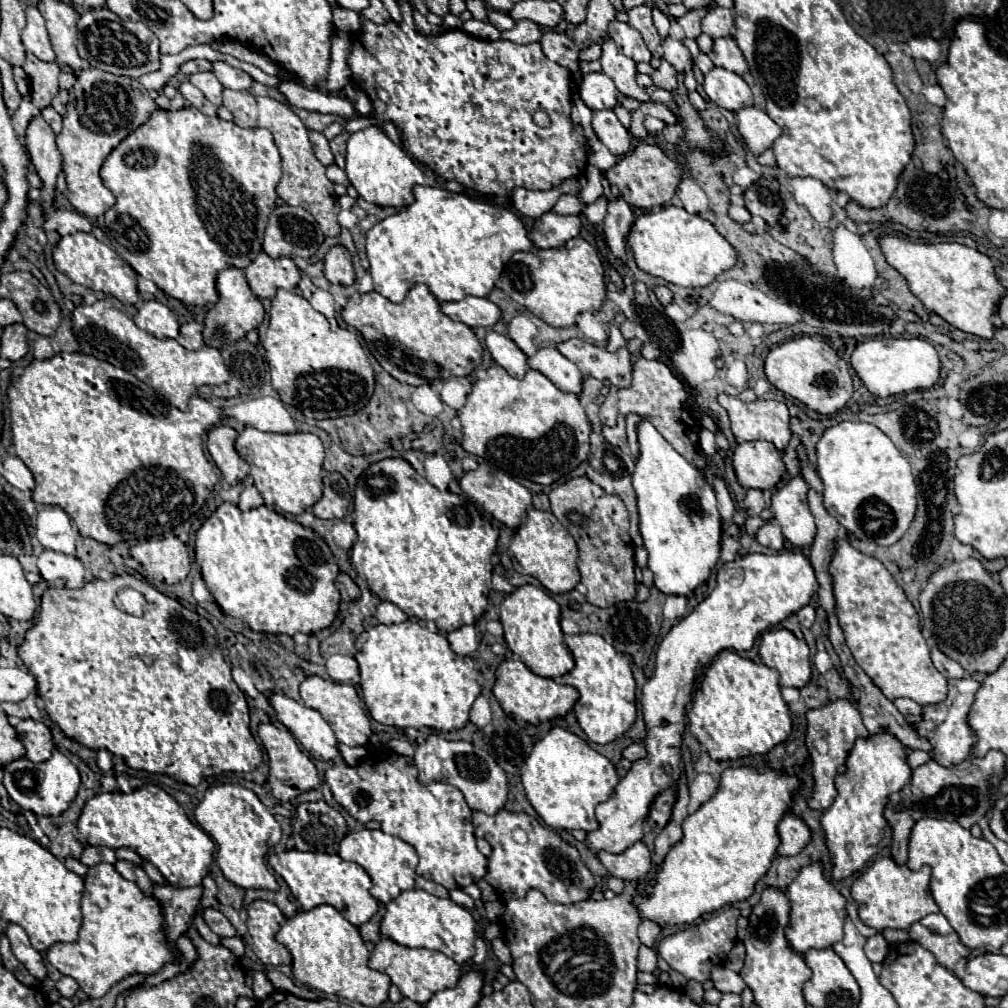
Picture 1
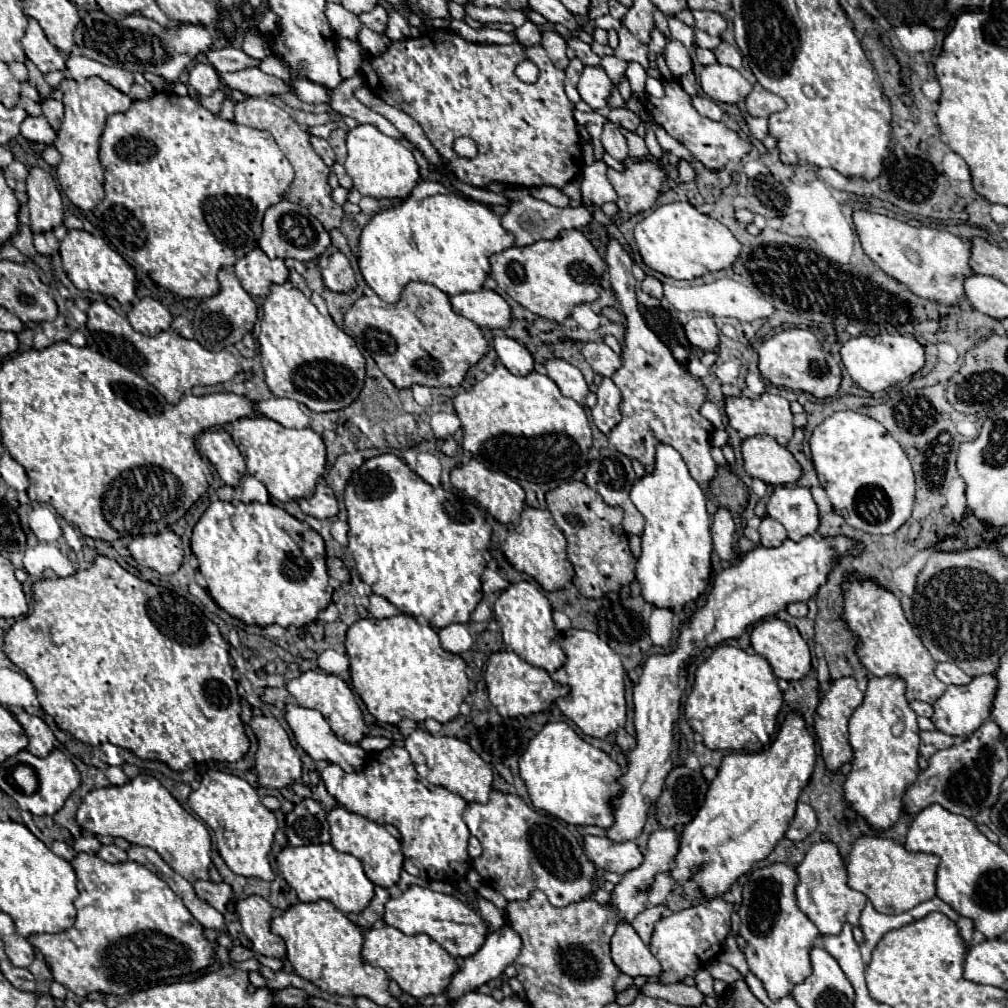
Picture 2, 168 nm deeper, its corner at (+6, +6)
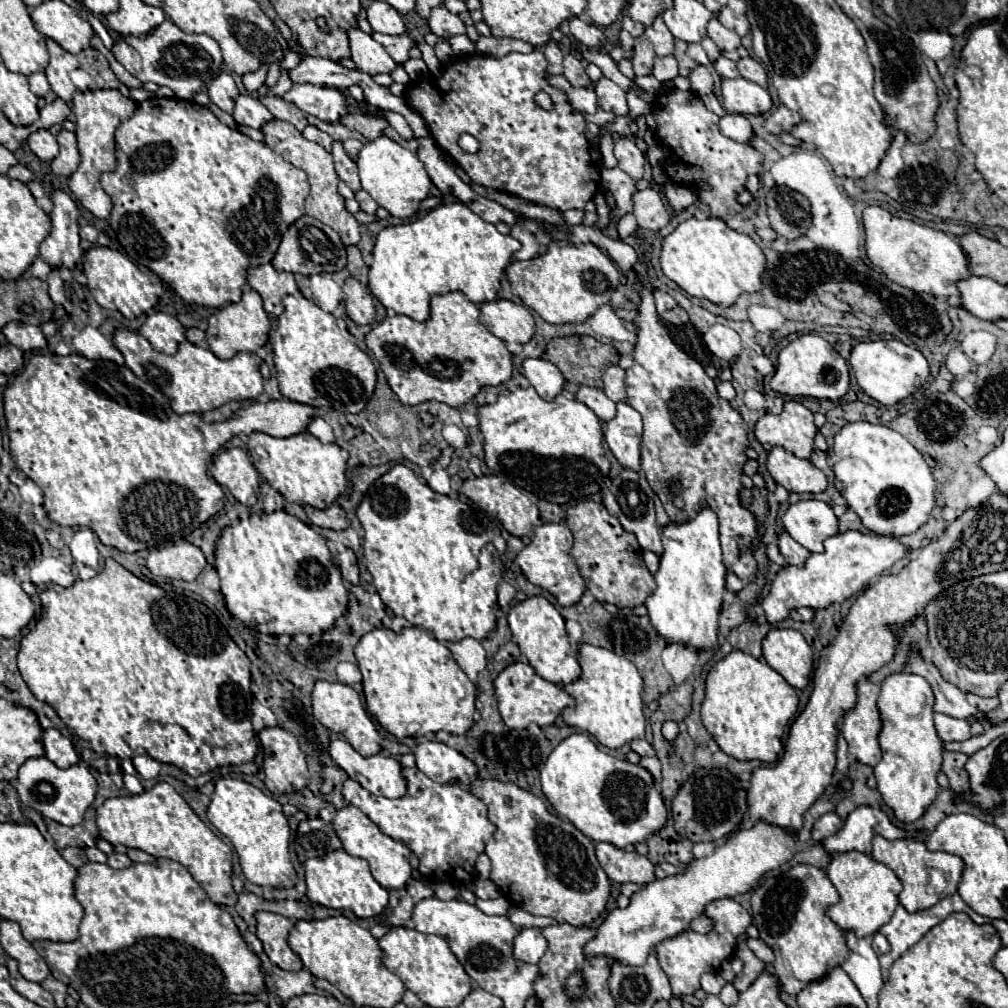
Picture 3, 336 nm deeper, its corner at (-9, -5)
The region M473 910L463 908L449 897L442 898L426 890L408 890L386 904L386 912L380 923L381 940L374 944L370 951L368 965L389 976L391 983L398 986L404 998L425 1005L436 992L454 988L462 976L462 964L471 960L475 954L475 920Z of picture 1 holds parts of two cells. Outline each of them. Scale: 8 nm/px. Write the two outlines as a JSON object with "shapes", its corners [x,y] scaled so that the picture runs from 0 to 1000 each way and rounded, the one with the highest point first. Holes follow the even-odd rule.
{"shapes":[[[[405,883],[383,897],[383,905],[377,916],[379,930],[388,931],[405,940],[426,940],[439,944],[441,948],[458,957],[471,946],[471,913],[469,903],[459,901],[445,890],[438,891],[423,883]]],[[[379,930],[370,938],[365,957],[369,962],[384,966],[388,975],[395,978],[401,990],[406,990],[417,997],[422,997],[433,984],[450,980],[458,968],[458,958],[445,948],[441,948],[439,944],[426,940],[405,940],[384,930]]]]}

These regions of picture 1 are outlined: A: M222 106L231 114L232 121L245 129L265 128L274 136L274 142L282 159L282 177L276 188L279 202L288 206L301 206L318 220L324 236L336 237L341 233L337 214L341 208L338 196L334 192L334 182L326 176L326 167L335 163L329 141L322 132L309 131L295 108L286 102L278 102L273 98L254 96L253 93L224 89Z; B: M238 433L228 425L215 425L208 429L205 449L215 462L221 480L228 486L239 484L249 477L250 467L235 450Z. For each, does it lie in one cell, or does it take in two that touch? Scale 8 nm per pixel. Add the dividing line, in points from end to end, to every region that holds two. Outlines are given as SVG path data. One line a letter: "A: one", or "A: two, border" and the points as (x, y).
A: two, border (310, 131), (308, 133), (308, 140), (314, 155), (325, 167)
B: one

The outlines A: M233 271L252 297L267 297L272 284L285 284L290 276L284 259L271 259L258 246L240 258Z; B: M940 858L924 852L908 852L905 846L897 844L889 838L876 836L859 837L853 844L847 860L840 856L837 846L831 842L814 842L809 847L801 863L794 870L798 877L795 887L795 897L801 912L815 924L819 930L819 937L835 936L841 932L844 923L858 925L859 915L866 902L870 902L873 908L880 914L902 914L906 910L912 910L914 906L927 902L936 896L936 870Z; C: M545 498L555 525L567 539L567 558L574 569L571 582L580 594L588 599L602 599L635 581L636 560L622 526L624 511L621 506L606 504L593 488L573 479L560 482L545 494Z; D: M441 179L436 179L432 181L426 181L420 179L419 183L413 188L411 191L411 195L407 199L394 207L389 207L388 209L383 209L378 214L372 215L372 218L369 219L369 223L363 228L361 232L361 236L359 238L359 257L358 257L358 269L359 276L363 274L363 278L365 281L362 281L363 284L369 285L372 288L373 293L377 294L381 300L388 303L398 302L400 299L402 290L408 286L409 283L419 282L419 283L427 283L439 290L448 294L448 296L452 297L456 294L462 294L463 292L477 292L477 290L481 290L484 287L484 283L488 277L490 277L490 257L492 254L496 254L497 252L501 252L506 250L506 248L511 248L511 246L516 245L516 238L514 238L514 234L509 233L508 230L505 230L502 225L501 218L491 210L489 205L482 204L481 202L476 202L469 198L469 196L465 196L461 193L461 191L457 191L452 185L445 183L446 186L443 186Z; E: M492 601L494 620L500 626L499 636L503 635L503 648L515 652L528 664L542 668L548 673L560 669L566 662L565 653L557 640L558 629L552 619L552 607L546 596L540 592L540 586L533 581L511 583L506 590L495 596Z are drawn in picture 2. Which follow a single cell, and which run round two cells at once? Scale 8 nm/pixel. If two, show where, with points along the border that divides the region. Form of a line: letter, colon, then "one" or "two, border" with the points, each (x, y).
A: one
B: two, border (846, 860), (846, 883), (851, 888), (860, 891), (868, 900)
C: one
D: one
E: one

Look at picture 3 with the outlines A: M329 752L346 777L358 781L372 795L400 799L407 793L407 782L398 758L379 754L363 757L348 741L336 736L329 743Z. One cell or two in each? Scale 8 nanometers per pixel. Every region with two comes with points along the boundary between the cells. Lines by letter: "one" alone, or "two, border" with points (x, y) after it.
A: one

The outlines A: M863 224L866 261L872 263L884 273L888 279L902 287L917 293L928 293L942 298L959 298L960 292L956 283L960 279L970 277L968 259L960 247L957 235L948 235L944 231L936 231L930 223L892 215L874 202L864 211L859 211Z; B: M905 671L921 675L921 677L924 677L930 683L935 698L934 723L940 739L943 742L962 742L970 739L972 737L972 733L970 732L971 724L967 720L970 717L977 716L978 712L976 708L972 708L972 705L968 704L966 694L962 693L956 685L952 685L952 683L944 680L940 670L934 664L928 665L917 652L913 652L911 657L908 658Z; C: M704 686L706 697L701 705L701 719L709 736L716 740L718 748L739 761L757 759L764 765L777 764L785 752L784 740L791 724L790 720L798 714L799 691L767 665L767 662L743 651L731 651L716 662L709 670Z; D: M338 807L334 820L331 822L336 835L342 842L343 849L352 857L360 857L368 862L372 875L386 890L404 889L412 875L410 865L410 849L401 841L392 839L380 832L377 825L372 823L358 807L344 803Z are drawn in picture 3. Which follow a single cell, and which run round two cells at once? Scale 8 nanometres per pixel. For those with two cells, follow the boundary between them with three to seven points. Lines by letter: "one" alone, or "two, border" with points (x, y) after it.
A: one
B: two, border (935, 713), (941, 712), (966, 720)
C: one
D: one

